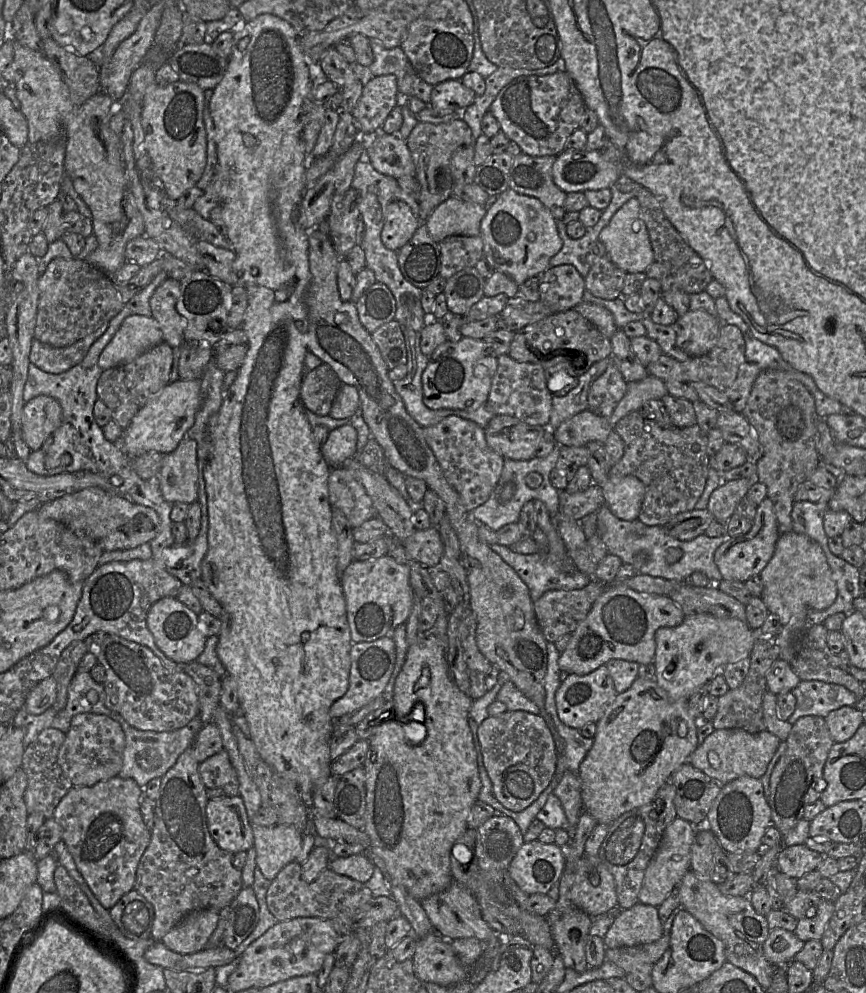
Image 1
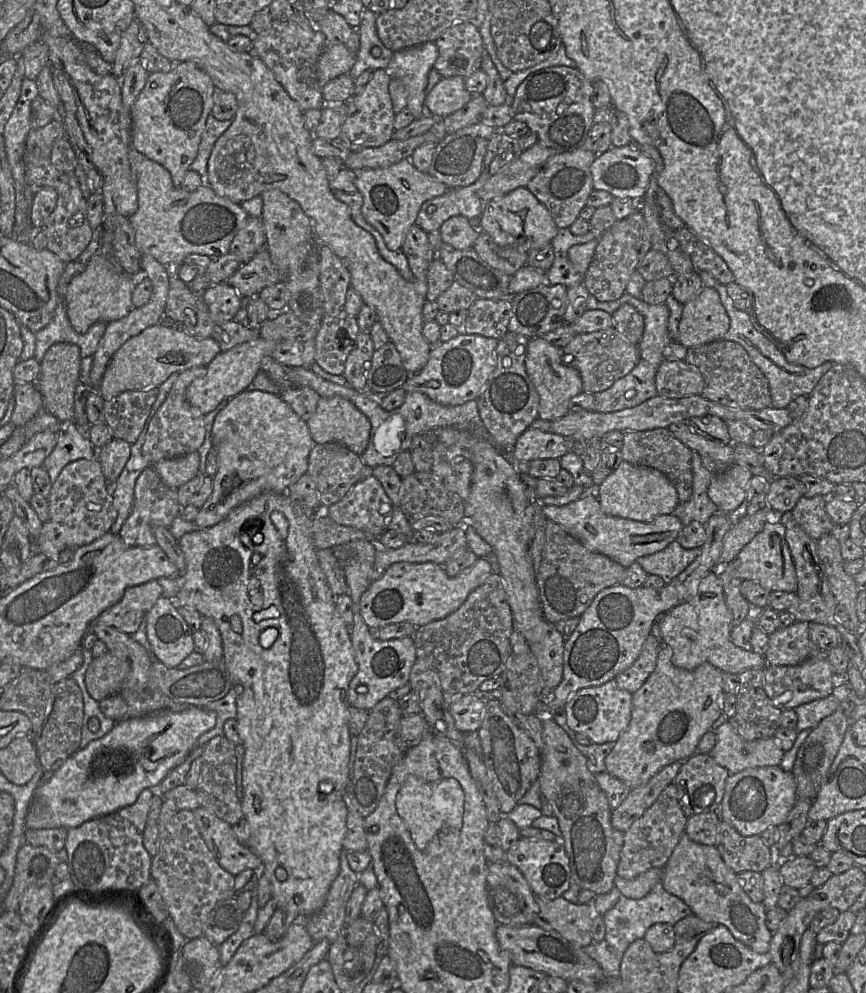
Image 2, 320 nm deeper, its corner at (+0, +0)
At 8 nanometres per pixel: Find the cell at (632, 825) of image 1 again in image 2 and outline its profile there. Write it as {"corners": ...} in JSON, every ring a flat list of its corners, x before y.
{"corners":[[674,783,669,784,656,801,645,810,624,832,623,846,617,875,630,880,652,868,663,868,675,849,680,837,685,833,688,817,679,801,679,790]]}

